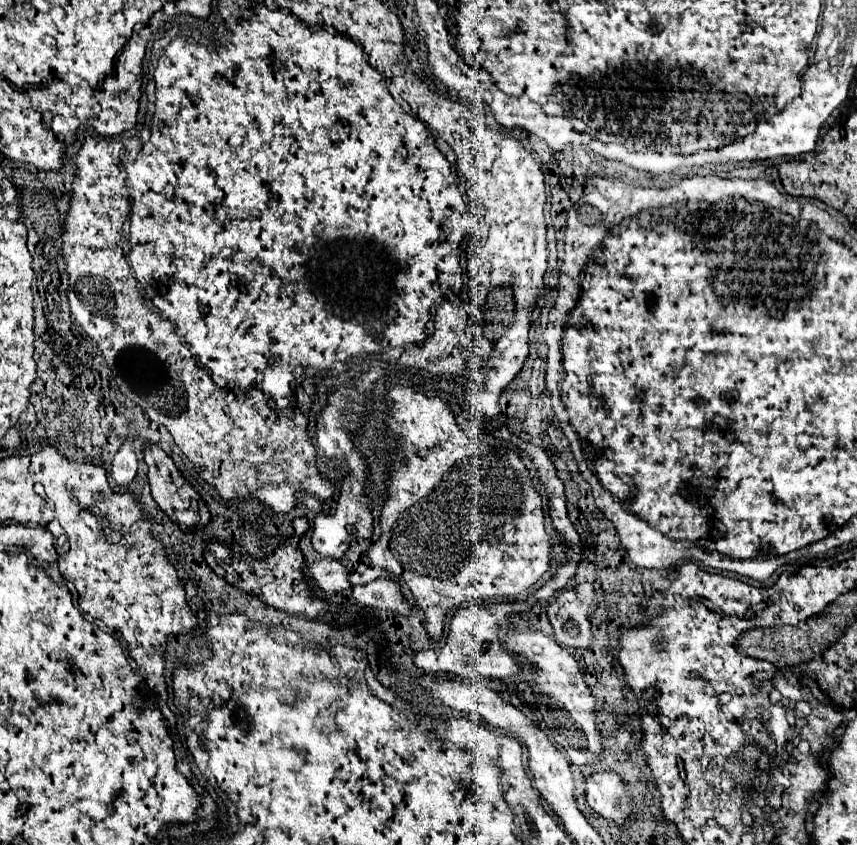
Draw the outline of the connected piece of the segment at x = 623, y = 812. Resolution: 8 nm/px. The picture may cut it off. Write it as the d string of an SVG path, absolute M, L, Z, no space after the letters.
M594 771L594 773L590 773L590 777L586 777L586 791L584 791L584 795L586 795L588 805L598 815L602 815L608 821L614 821L614 823L622 825L628 819L628 815L630 815L632 797L628 797L626 785L622 783L622 779L614 771Z

